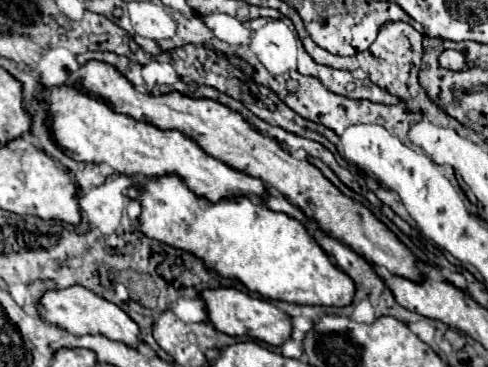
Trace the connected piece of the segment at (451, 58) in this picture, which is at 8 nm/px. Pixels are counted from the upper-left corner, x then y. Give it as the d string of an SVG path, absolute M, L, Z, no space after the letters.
M444 50L438 62L442 68L448 68L448 70L462 70L466 66L462 52L456 52L456 50Z

